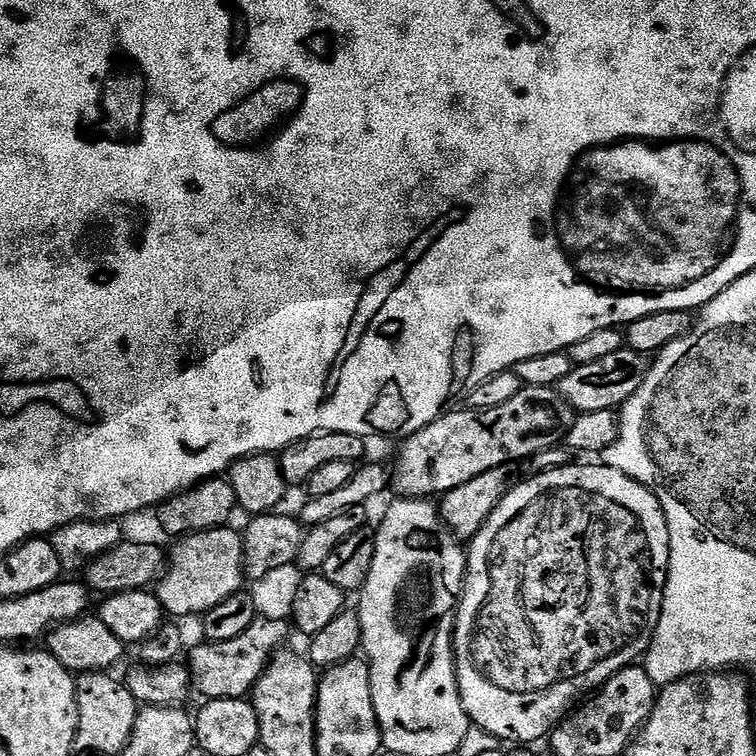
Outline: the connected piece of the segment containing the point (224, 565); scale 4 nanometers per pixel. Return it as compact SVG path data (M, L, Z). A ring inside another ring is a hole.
M232 526L211 528L205 532L193 532L190 536L177 539L173 544L176 545L173 546L172 552L170 548L170 563L154 588L158 602L169 617L203 617L205 612L214 610L214 606L226 602L228 598L245 587L244 537L239 531L235 532Z

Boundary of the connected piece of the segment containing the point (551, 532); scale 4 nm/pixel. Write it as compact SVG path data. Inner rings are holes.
M573 462L565 468L551 468L549 472L538 472L529 477L529 480L527 477L512 488L510 494L501 498L499 506L492 511L480 533L467 545L468 571L464 595L460 597L460 607L456 609L456 633L452 639L452 648L456 651L456 681L469 721L475 727L494 734L502 742L516 740L512 742L520 746L532 746L535 740L543 736L545 739L581 701L591 697L604 687L608 679L617 676L624 668L633 667L643 657L654 638L658 618L662 614L670 562L670 534L662 506L654 493L634 478L603 462Z

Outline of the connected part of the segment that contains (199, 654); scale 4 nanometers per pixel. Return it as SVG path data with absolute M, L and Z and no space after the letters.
M258 618L238 638L230 642L214 644L203 642L192 652L192 657L186 660L186 667L192 673L192 686L198 693L204 695L205 701L218 698L234 698L243 700L255 688L268 668L273 656L285 647L284 639L288 636L289 625L285 621L270 621Z

